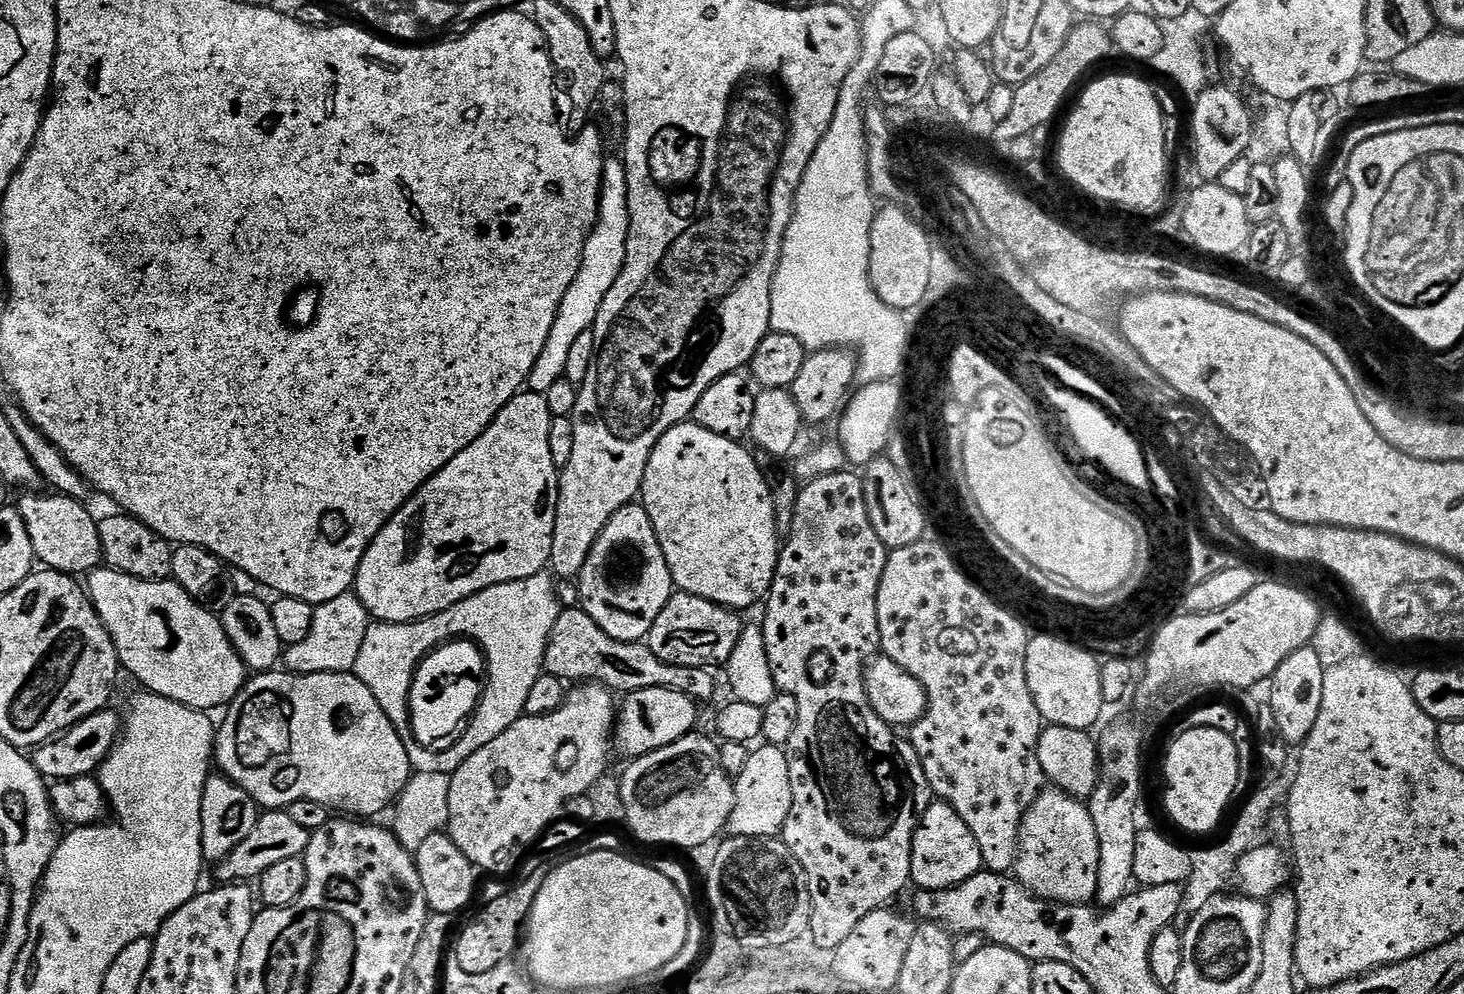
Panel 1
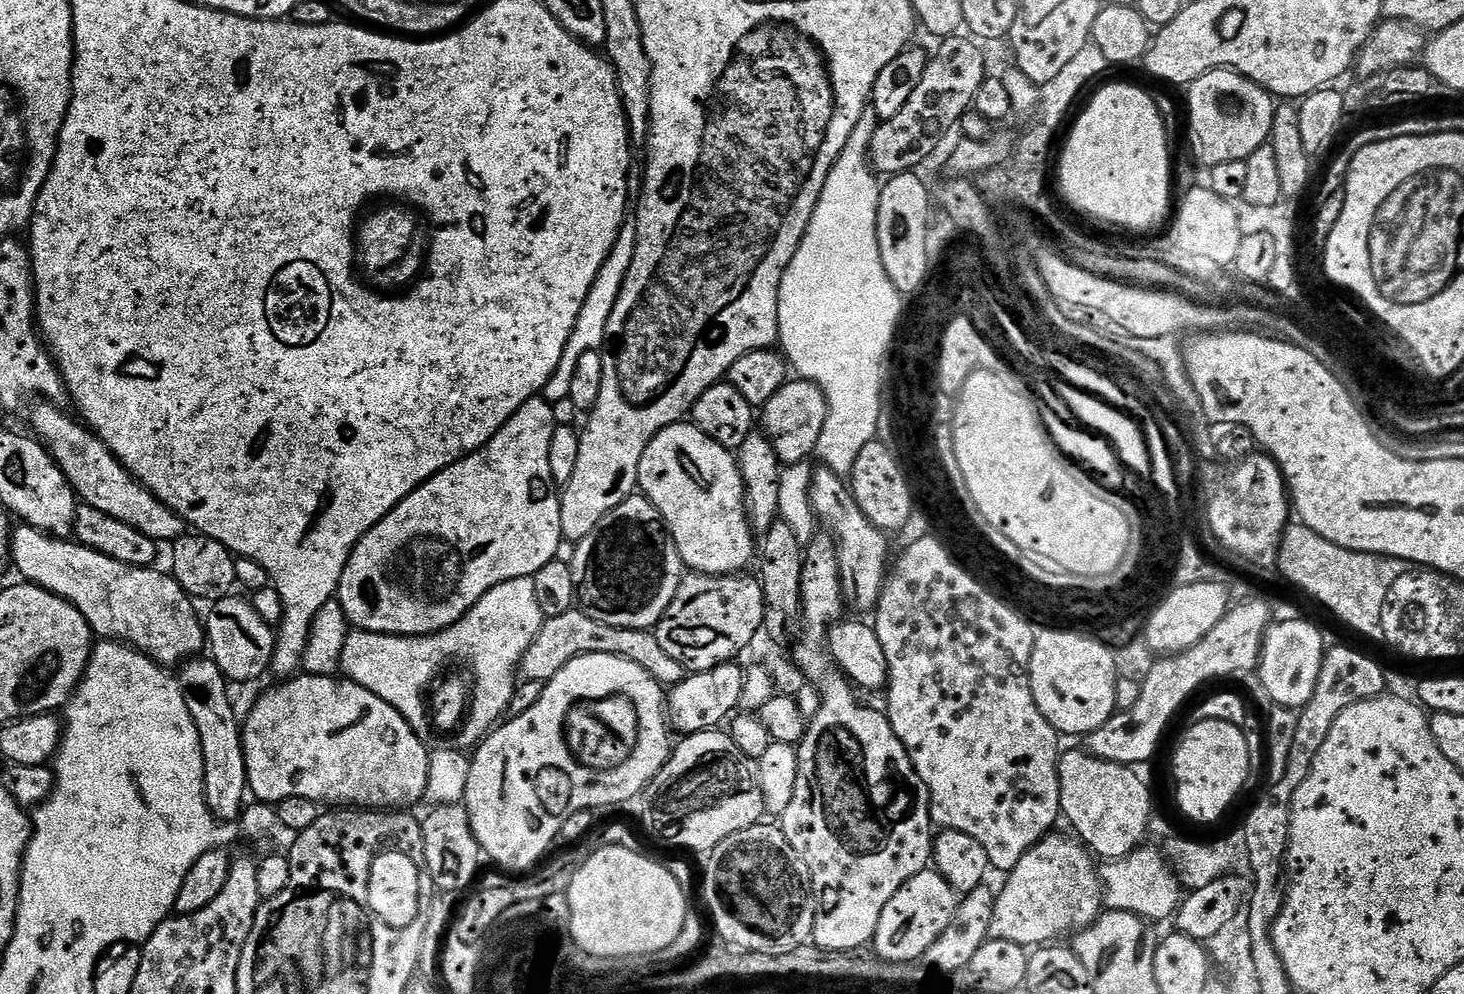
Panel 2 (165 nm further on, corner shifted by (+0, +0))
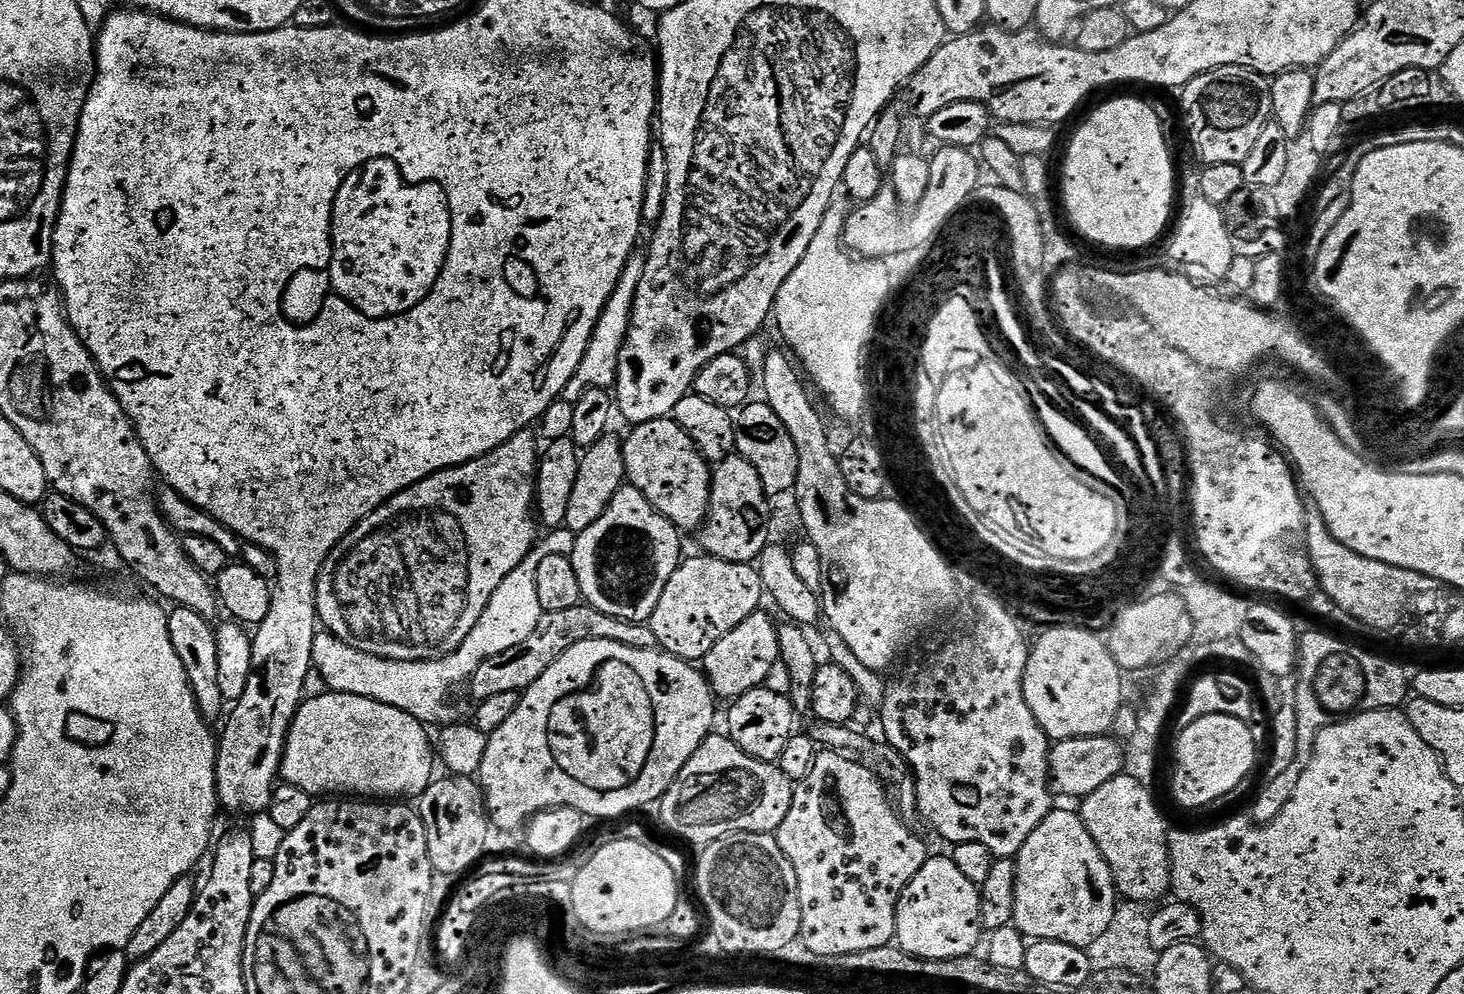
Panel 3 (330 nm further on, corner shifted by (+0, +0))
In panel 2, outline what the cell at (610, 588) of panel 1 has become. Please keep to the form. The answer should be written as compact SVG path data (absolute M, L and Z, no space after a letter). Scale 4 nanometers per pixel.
M643 494L629 496L614 506L614 510L610 510L610 514L606 514L606 518L602 518L602 522L598 522L598 526L594 526L594 530L590 530L590 534L586 534L575 548L570 565L575 599L582 611L598 622L606 622L606 626L655 629L670 602L674 602L674 594L678 594L680 578L685 575L686 569L653 504Z

